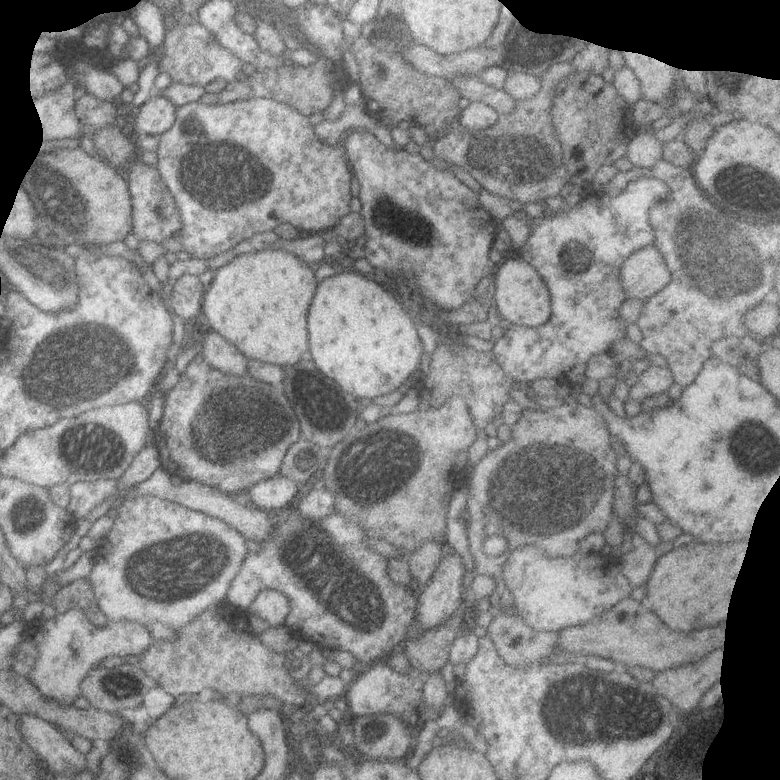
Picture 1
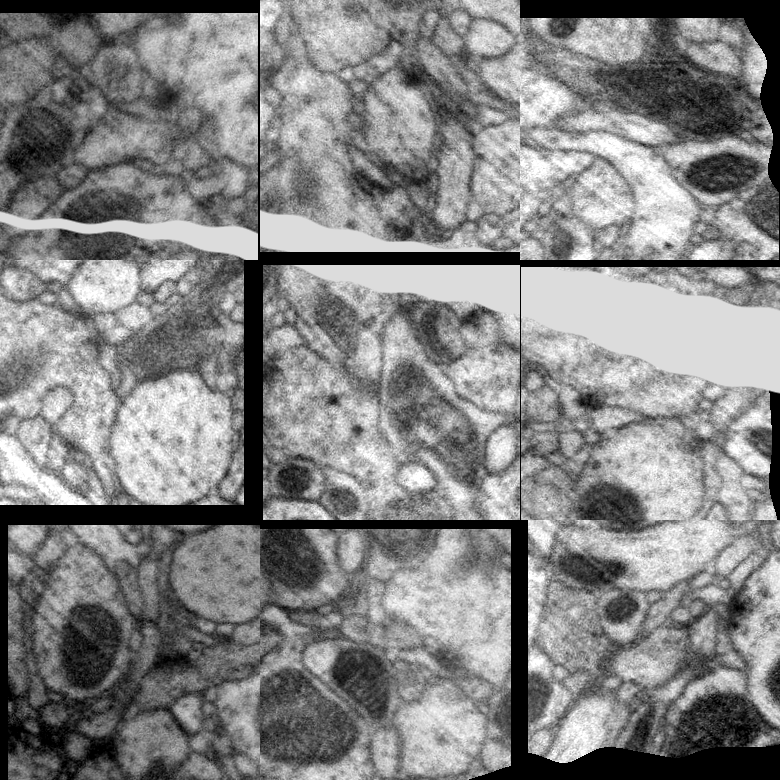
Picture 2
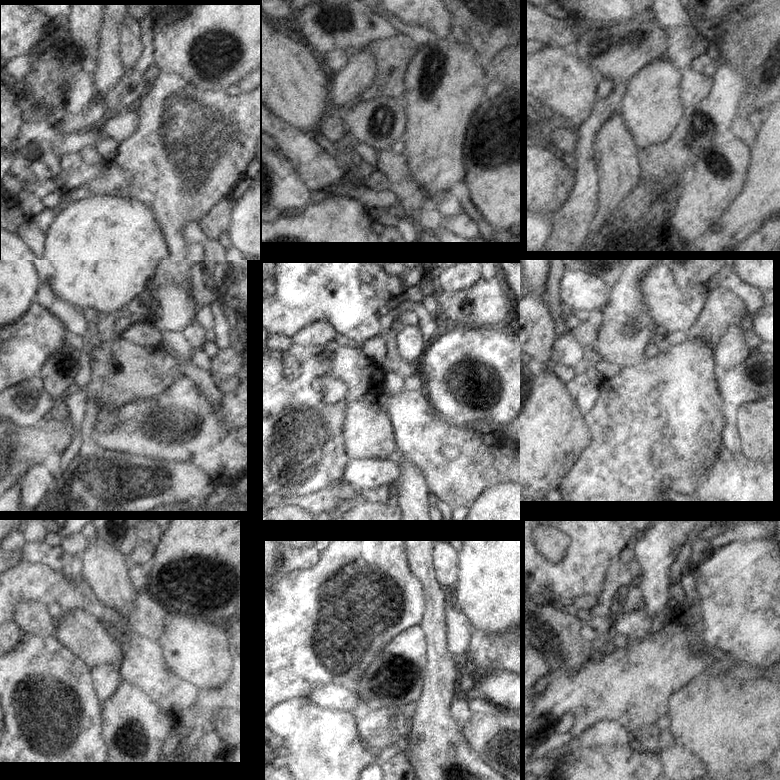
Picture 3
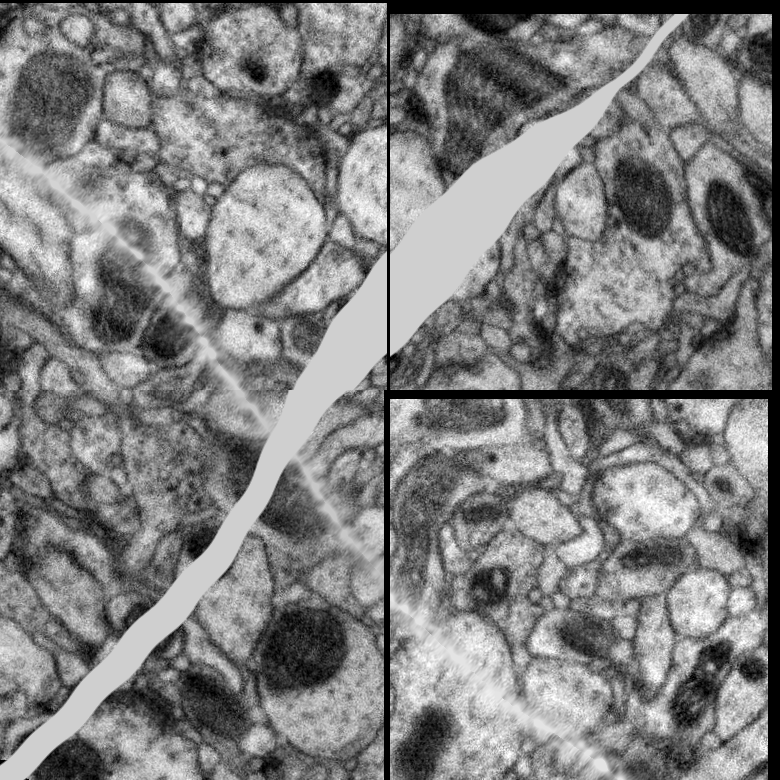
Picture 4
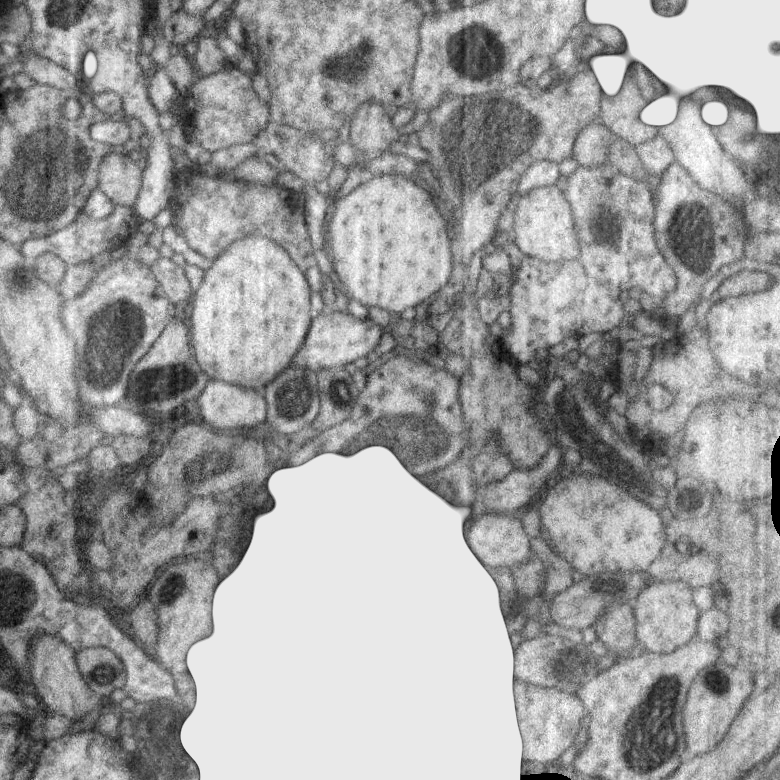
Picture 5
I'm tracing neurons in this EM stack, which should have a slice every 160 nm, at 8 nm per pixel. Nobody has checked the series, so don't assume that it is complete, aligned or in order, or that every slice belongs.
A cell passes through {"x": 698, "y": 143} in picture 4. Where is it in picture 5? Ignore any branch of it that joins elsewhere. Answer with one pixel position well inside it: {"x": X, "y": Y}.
{"x": 656, "y": 156}

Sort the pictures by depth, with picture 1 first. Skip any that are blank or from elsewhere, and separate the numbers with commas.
1, 2, 3, 4, 5

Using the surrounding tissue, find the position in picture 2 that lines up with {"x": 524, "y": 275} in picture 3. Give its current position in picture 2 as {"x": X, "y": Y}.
{"x": 495, "y": 497}

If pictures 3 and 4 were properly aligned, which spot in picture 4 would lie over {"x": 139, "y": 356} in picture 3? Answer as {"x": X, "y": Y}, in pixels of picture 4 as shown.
{"x": 465, "y": 349}

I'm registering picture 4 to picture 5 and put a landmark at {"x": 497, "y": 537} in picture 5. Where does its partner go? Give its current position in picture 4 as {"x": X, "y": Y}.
{"x": 531, "y": 508}

